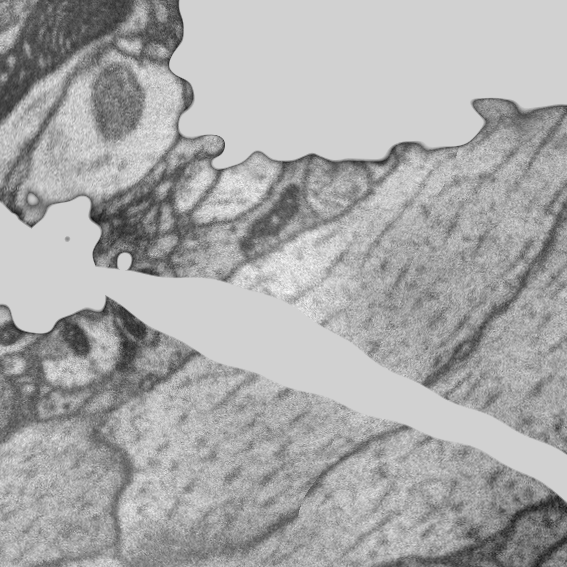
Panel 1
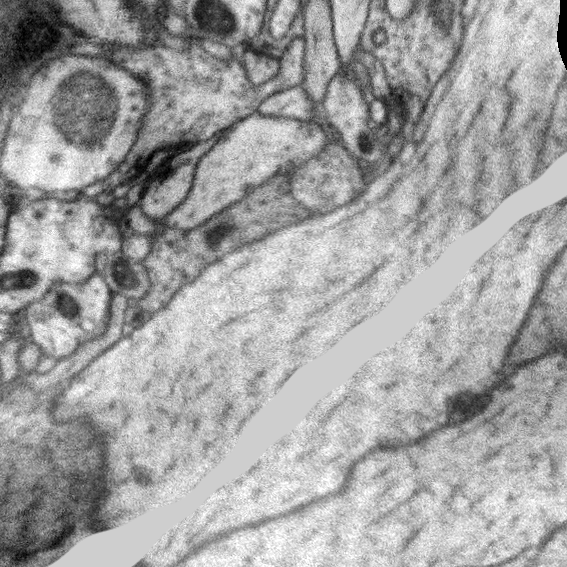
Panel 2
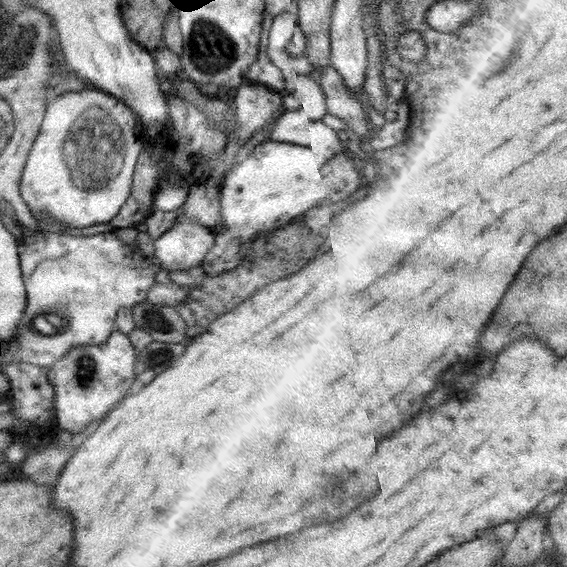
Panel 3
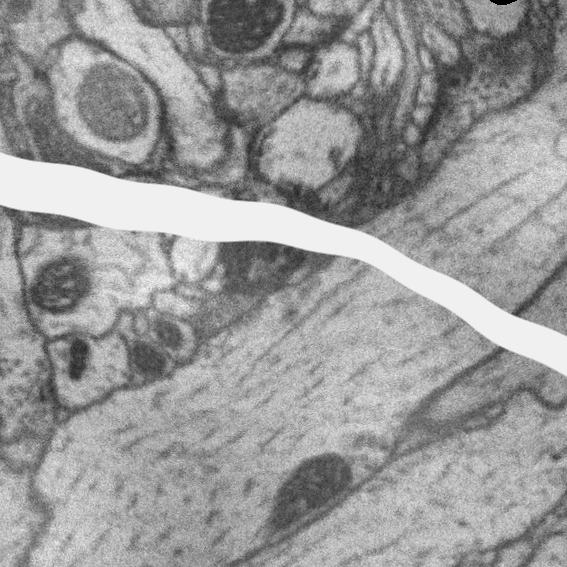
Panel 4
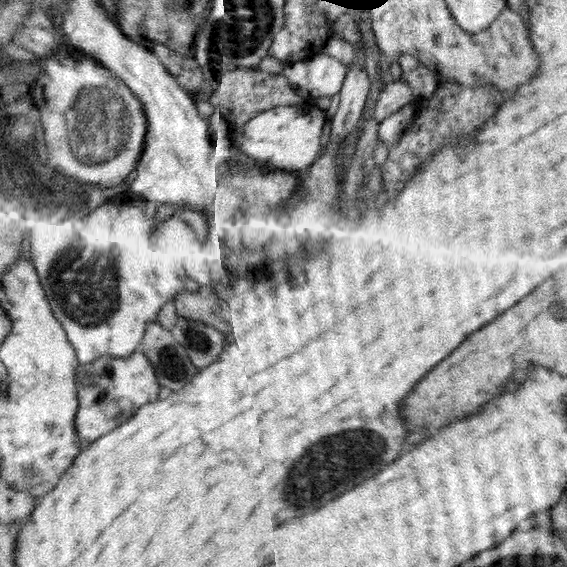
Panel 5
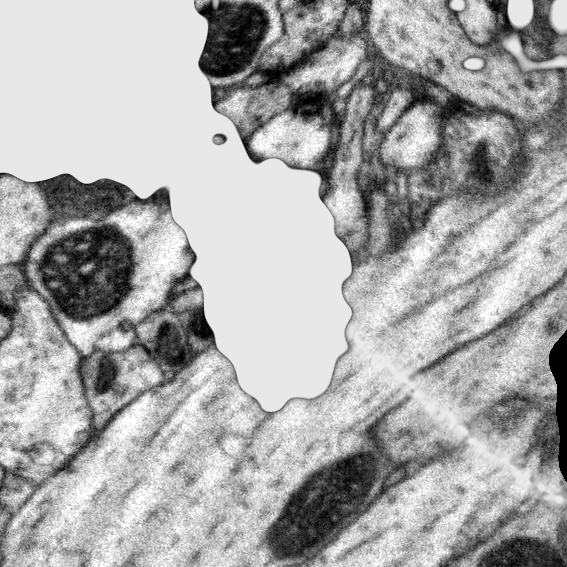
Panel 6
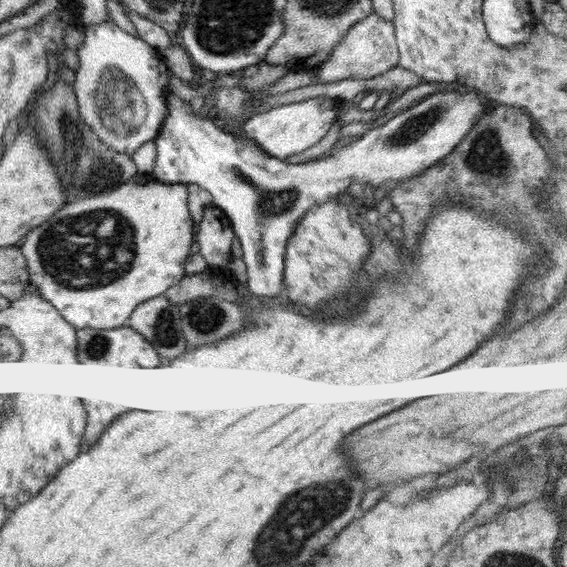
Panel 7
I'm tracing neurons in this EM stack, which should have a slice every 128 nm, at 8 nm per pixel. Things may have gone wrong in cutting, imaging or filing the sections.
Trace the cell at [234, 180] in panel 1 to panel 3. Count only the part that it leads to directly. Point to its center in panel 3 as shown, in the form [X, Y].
[279, 182]

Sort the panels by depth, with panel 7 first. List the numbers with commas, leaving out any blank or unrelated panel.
7, 6, 5, 4, 3, 2, 1

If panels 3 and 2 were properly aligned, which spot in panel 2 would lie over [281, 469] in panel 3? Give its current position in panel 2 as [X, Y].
[276, 463]

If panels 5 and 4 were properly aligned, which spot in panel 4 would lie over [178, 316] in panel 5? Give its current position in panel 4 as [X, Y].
[162, 319]

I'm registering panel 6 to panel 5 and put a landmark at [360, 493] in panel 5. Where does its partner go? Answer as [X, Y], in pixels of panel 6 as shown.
[356, 520]

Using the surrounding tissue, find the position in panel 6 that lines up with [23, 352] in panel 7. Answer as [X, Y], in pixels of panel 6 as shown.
[35, 393]

